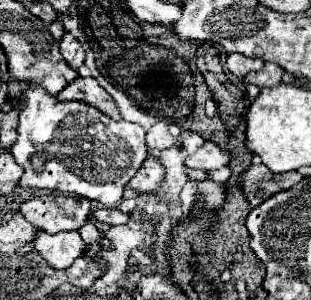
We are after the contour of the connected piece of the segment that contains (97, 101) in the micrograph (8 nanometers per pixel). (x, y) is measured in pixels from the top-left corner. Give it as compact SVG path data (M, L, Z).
M78 77L74 83L70 83L70 87L66 87L62 93L58 93L58 99L66 101L66 99L78 99L78 101L86 101L94 107L98 107L102 113L110 115L112 119L120 119L120 111L114 103L114 99L108 95L106 89L102 89L98 85L98 81L94 77Z

